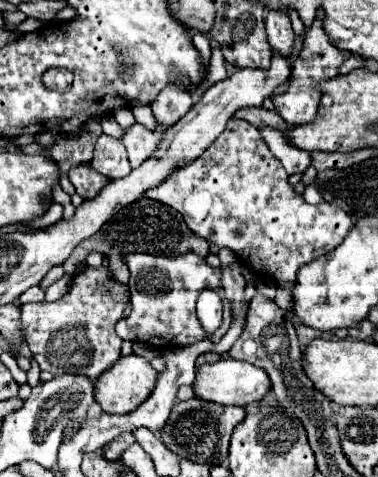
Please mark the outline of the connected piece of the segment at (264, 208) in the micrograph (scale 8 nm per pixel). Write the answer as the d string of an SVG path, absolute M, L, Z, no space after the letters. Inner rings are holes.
M230 119L228 125L226 125L226 129L222 131L222 135L220 135L198 159L194 159L194 161L190 161L188 165L184 165L184 169L182 169L182 167L174 169L158 187L146 189L146 191L144 191L144 197L156 199L156 201L160 201L160 203L164 203L164 205L170 205L172 209L180 211L182 217L184 217L184 221L186 221L186 225L188 225L196 235L204 237L204 239L210 241L210 243L216 243L218 247L228 247L228 249L232 249L232 251L236 253L238 261L240 261L244 267L252 269L254 275L260 275L262 281L272 281L272 283L276 283L278 289L286 289L288 293L292 293L294 283L296 283L296 273L298 273L298 269L300 269L302 265L314 261L316 257L322 257L324 253L330 253L330 251L332 251L336 245L340 245L340 241L344 241L344 237L354 229L354 223L352 223L350 215L348 215L344 209L340 209L338 205L308 205L308 203L304 201L304 197L302 197L300 193L296 193L296 189L288 183L288 173L286 173L286 169L284 169L284 167L280 165L280 161L270 153L270 149L268 149L266 143L262 141L258 129L256 129L254 125L250 125L248 121L242 121L242 119Z

